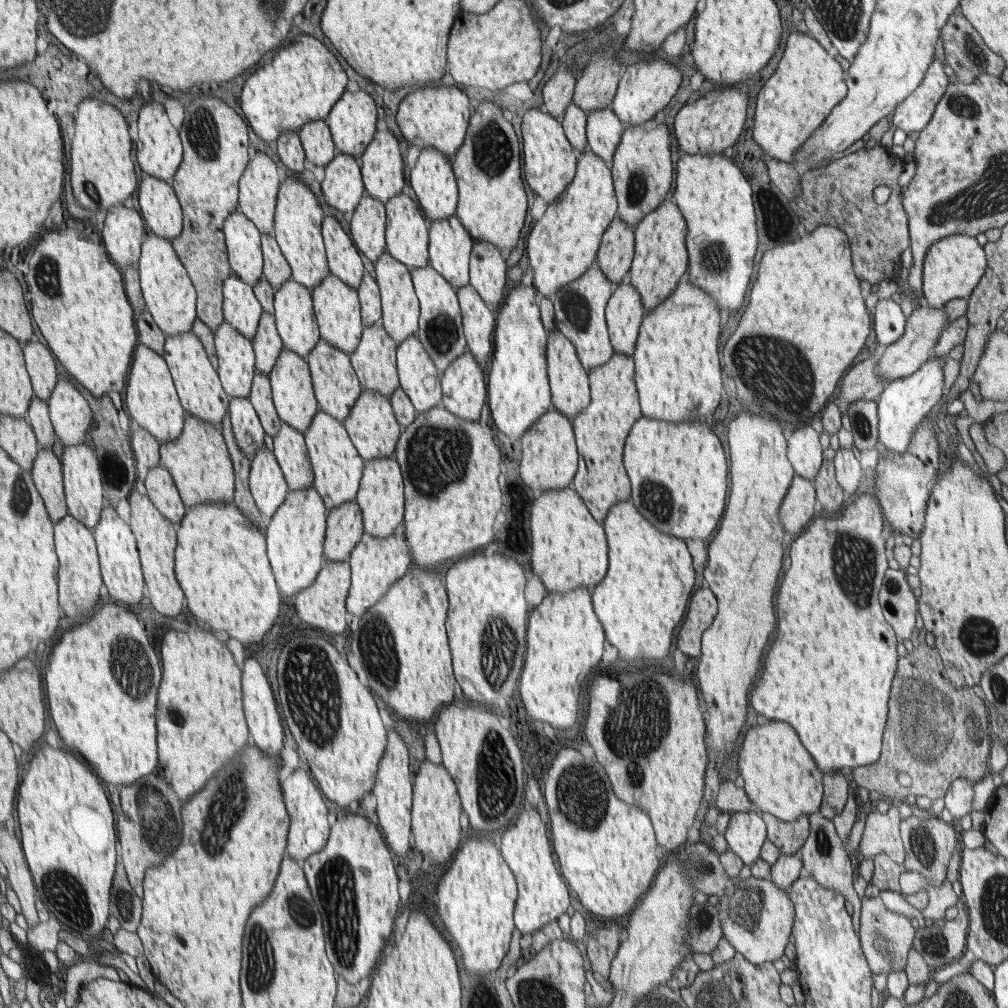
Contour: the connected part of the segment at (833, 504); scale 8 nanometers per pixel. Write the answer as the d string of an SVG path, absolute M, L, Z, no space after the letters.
M824 460L818 475L813 480L818 502L824 512L836 512L842 506L844 490L836 480L833 460Z

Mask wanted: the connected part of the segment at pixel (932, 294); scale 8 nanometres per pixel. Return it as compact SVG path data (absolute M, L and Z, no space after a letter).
M950 235L930 245L923 260L923 296L927 307L940 308L952 299L968 298L984 276L987 256L976 237Z

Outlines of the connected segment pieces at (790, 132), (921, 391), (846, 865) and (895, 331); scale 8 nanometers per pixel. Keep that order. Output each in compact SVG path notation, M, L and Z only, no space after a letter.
M809 33L790 34L785 53L768 81L756 96L756 114L754 116L753 138L760 144L766 157L772 157L792 163L796 151L805 140L824 123L831 110L847 95L847 84L840 63L828 54L828 51Z
M931 356L917 372L906 376L904 379L896 379L888 382L886 389L877 401L877 415L879 416L879 443L889 450L902 455L908 450L912 435L922 422L942 399L944 389L944 366L946 359Z
M813 813L809 816L810 831L808 839L802 849L797 853L802 859L802 872L814 878L820 886L832 890L832 892L840 893L845 896L845 900L853 904L854 912L852 914L852 928L860 939L860 917L861 917L861 902L855 892L853 881L856 880L854 869L852 869L850 856L844 848L845 843L838 838L836 827L832 819L820 816L818 813Z
M880 299L872 317L878 344L888 346L896 343L904 335L906 316L894 300Z

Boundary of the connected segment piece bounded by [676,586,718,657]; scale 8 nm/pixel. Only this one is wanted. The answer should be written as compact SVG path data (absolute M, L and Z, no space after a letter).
M703 586L692 595L688 605L688 616L684 617L680 632L677 632L676 646L688 657L701 655L701 640L705 630L710 628L718 613L715 594Z

